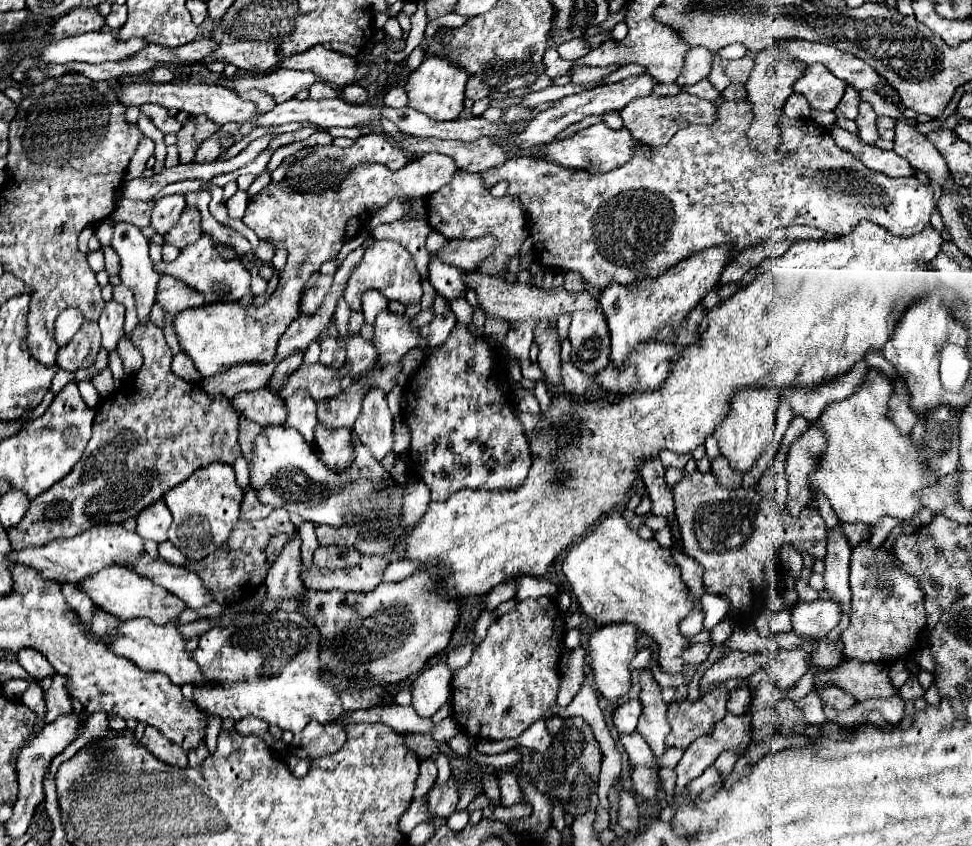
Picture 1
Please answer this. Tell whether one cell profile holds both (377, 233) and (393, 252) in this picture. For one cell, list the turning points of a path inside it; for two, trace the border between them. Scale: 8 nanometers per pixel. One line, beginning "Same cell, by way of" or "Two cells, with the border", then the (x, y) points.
Two cells, with the border (377, 240), (393, 240), (407, 249), (415, 262), (419, 275), (422, 277), (422, 282)

